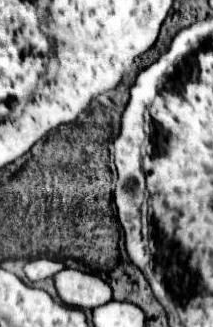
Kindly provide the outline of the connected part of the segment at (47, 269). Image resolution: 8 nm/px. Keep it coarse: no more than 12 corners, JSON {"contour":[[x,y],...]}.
{"contour":[[33,259],[25,265],[31,281],[53,277],[65,263],[53,259]]}

